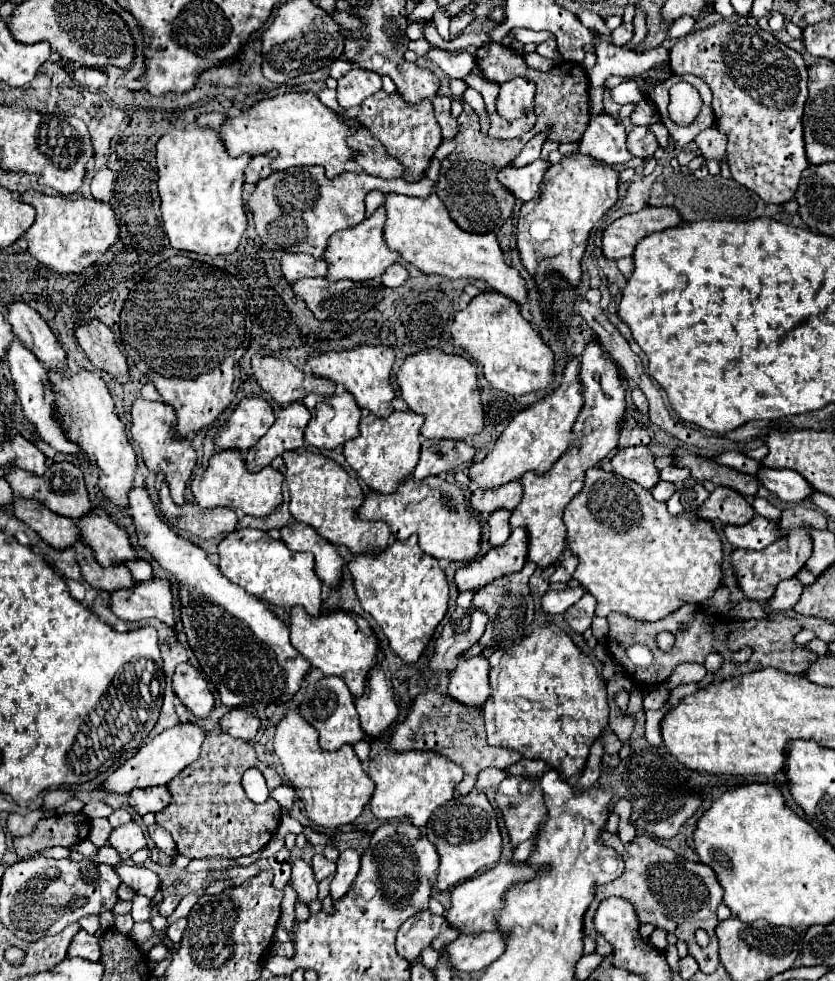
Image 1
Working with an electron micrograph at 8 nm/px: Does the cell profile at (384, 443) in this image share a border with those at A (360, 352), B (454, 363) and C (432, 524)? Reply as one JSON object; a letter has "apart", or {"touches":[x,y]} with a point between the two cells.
{"A":{"touches":[378,416]},"B":{"touches":[423,421]},"C":{"touches":[390,492]}}

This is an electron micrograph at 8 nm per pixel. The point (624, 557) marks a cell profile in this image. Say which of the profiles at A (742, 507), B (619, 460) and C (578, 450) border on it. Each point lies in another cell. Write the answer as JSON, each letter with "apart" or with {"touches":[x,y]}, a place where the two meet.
{"A":{"touches":[704,518]},"B":{"touches":[631,480]},"C":{"touches":[570,500]}}

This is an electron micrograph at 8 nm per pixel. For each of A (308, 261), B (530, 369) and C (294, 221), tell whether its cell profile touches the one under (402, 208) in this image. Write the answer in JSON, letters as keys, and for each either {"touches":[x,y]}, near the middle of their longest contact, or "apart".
{"A":"apart","B":{"touches":[507,296]},"C":{"touches":[415,196]}}

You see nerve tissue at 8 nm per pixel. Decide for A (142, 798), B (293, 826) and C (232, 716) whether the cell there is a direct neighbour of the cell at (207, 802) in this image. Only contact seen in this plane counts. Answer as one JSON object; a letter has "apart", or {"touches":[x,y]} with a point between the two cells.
{"A":{"touches":[169,801]},"B":{"touches":[279,824]},"C":{"touches":[234,736]}}

